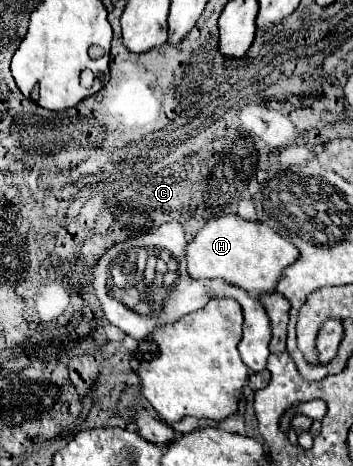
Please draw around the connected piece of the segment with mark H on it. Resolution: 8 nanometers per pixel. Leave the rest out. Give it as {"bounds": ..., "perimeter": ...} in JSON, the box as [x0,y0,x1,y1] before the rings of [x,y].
{"bounds":[185,214,299,296],"perimeter":[[[225,214],[209,220],[193,238],[187,242],[185,260],[187,272],[193,278],[221,278],[233,286],[243,288],[251,296],[261,296],[273,292],[281,272],[293,260],[297,260],[299,250],[273,232],[267,224],[243,220],[237,214]]]}

